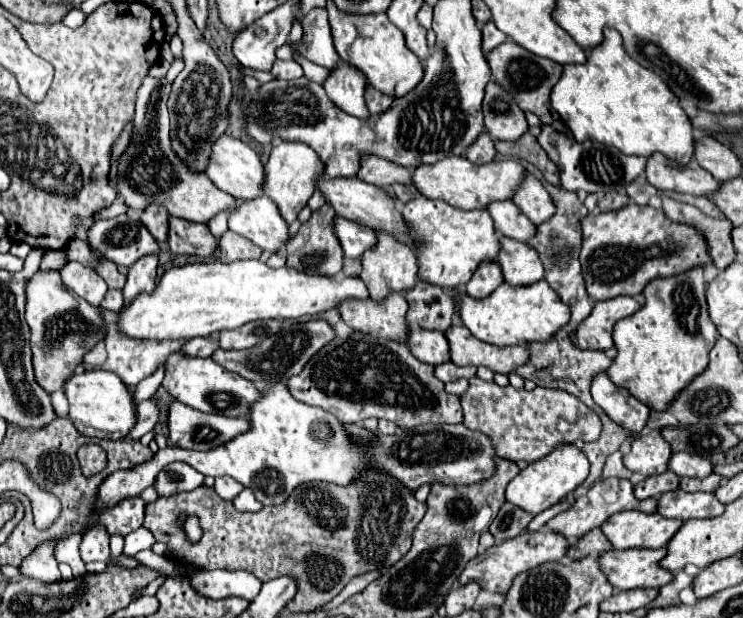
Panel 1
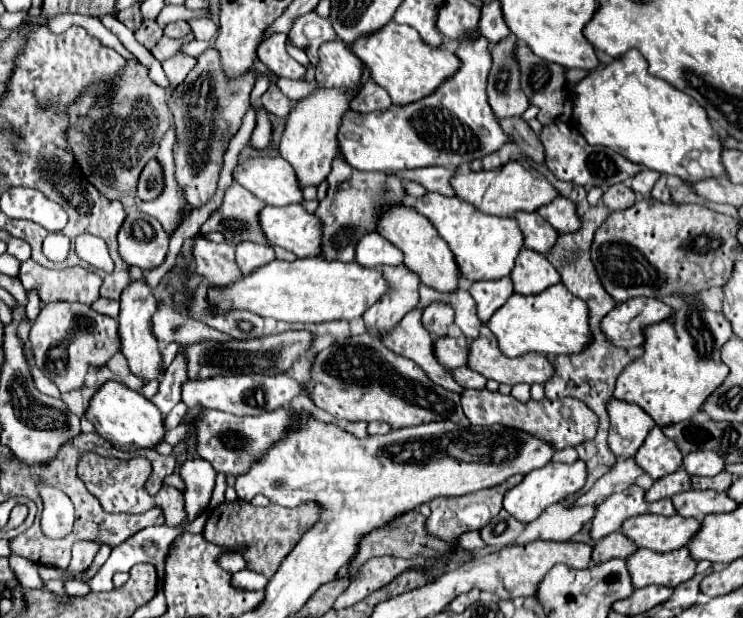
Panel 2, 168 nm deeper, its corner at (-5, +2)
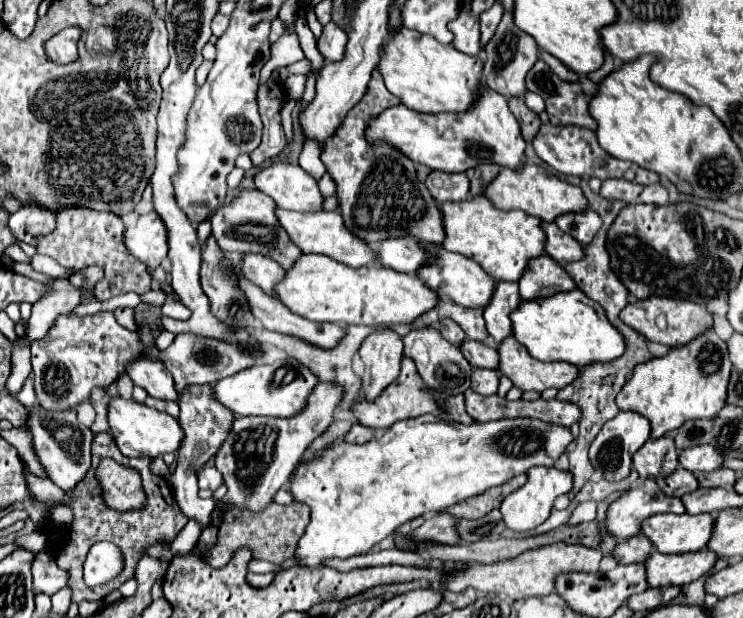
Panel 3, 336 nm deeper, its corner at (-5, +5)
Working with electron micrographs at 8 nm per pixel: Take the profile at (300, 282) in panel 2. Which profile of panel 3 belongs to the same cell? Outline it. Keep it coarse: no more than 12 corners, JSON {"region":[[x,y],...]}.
{"region":[[302,254],[274,290],[344,326],[412,322],[438,302],[414,274]]}

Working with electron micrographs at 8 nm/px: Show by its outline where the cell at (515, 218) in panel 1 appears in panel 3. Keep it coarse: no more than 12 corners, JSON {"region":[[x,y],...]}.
{"region":[[542,222],[544,250],[558,264],[584,256],[580,242]]}

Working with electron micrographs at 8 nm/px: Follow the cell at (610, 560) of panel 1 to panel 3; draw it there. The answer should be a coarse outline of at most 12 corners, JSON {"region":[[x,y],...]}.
{"region":[[704,548],[646,560],[654,588],[682,586],[704,576],[718,556]]}

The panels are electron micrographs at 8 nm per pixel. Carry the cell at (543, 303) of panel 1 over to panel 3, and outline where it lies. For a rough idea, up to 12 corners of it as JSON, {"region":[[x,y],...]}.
{"region":[[578,288],[522,300],[512,334],[542,362],[610,362],[624,338]]}

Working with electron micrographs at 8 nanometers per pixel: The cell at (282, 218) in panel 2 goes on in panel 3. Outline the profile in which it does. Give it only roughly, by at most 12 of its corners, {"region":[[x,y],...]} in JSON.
{"region":[[290,212],[276,218],[304,254],[346,266],[376,262],[338,212]]}

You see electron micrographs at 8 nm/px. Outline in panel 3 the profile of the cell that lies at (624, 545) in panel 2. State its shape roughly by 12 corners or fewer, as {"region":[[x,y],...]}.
{"region":[[644,534],[618,542],[612,556],[618,564],[644,562],[652,544]]}

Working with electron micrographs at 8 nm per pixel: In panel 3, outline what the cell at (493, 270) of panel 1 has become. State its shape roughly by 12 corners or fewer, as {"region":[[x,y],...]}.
{"region":[[496,282],[484,320],[490,336],[512,334],[520,304],[516,282]]}

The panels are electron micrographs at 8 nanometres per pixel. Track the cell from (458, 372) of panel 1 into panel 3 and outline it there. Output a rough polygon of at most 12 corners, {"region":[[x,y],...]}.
{"region":[[472,370],[472,390],[496,394],[498,372]]}

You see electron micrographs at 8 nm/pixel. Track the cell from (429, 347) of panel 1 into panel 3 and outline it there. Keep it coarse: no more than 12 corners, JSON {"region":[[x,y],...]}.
{"region":[[464,340],[460,352],[476,368],[496,368],[496,350]]}

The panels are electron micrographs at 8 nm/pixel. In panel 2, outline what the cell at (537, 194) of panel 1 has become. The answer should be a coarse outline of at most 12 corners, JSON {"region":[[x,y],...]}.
{"region":[[566,197],[538,211],[558,233],[580,229],[576,205]]}

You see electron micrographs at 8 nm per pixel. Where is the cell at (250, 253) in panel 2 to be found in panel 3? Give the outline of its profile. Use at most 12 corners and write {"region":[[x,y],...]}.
{"region":[[242,254],[242,274],[276,294],[284,270],[264,254]]}

